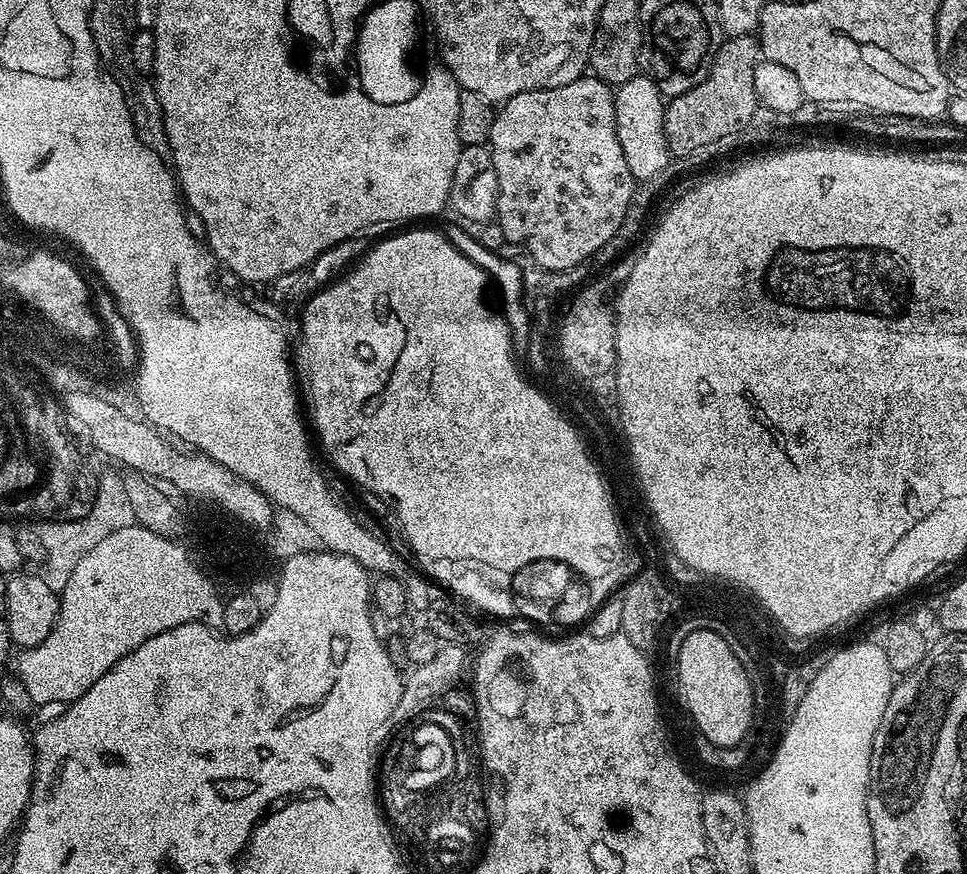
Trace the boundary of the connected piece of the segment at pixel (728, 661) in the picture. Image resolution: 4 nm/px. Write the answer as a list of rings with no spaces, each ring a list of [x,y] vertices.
[[[710,630],[700,631],[682,642],[674,652],[674,658],[676,684],[680,687],[680,696],[684,699],[689,718],[696,723],[695,731],[716,747],[730,748],[742,742],[755,714],[755,699],[750,678],[730,646]]]

